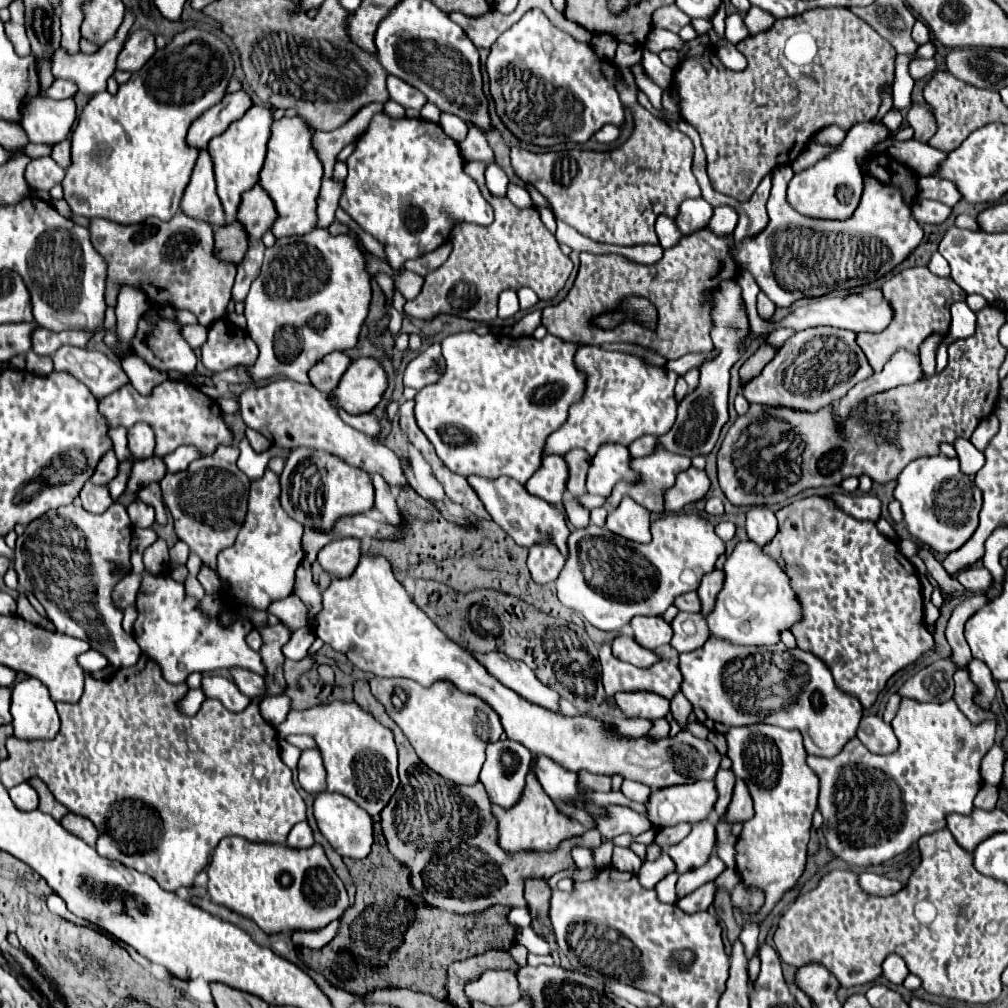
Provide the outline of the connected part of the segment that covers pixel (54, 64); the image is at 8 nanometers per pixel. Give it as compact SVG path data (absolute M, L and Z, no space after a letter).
M126 9L121 28L117 30L115 38L109 40L97 54L91 54L91 56L89 56L89 54L79 52L79 54L75 54L75 56L69 56L69 53L64 48L59 47L57 52L49 58L51 71L55 74L55 78L69 78L69 80L73 80L73 82L79 86L79 90L81 90L85 96L89 96L89 98L95 96L95 94L99 94L99 92L103 92L103 90L107 88L107 78L109 78L109 76L113 74L113 70L115 70L115 58L117 58L117 54L121 52L121 48L123 48L123 44L125 44L125 40L127 40L134 20L134 13L130 9Z

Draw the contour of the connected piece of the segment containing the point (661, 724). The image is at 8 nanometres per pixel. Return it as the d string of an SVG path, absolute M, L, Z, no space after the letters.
M662 718L653 723L653 727L649 730L647 735L652 741L656 741L660 738L666 737L669 734L669 731L670 724L667 718Z

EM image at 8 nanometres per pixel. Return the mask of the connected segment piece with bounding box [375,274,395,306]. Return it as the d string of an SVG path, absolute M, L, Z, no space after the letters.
M377 274L375 280L377 280L377 284L381 286L381 290L383 290L383 294L385 294L385 306L389 306L389 304L393 302L393 294L395 294L395 284L393 284L393 280L391 280L387 274Z

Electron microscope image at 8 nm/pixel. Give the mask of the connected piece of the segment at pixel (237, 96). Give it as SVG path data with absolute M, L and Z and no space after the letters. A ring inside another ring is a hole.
M231 79L226 89L225 98L211 106L205 114L201 114L197 120L193 120L193 126L187 134L187 144L197 150L207 150L207 144L217 134L225 132L231 122L241 118L245 110L251 106L249 96L241 89L241 82ZM238 91L239 92L236 92ZM232 93L233 94L229 94Z

